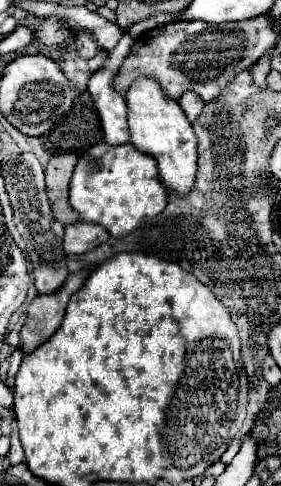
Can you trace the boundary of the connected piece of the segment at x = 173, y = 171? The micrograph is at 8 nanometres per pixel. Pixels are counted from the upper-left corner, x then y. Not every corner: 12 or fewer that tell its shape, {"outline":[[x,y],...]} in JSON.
{"outline":[[138,78],[128,94],[130,142],[186,196],[198,140],[176,100]]}

